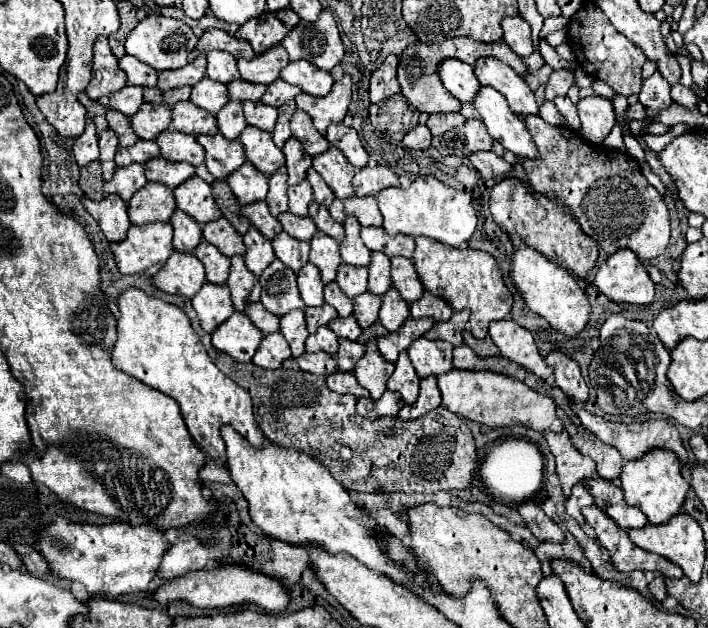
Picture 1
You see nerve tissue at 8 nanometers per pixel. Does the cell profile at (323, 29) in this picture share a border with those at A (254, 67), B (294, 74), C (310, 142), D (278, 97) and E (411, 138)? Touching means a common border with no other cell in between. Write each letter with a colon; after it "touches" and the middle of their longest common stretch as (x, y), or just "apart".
A: touches (286, 51)
B: touches (310, 62)
C: apart
D: apart
E: apart

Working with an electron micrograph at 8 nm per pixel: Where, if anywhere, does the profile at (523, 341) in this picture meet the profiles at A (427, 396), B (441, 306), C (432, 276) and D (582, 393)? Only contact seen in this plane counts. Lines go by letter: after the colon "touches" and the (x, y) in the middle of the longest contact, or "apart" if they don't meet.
A: apart
B: apart
C: touches (493, 321)
D: touches (549, 366)

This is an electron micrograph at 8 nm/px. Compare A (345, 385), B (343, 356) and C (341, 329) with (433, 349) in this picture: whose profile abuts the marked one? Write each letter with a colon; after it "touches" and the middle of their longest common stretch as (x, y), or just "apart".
A: apart
B: apart
C: apart

